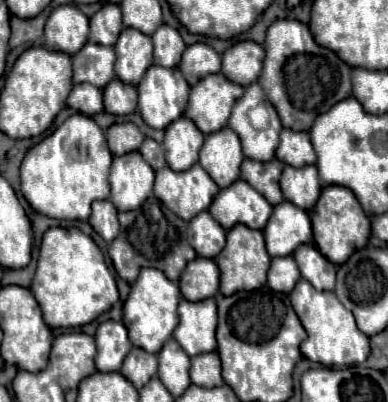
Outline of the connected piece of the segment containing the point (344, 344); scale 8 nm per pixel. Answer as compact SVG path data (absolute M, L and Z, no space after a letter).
M303 278L297 282L293 292L289 294L295 314L299 316L303 328L307 330L307 340L301 344L301 354L311 360L319 362L323 366L353 366L367 360L371 348L369 348L369 336L365 336L357 326L351 310L347 310L339 298L333 292L319 292L309 286Z

